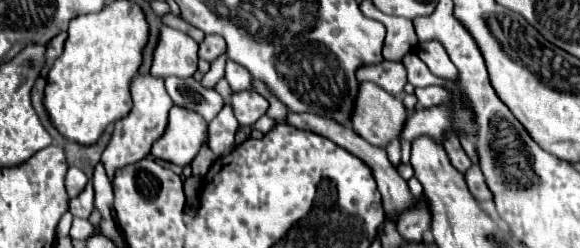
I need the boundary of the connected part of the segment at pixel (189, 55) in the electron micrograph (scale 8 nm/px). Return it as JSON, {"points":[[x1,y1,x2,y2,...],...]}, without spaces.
{"points":[[161,26,161,38,153,54,151,74,155,78,189,78,197,70,197,42,185,32]]}

